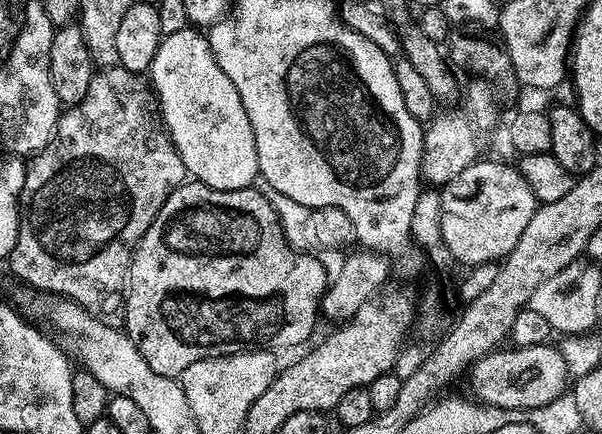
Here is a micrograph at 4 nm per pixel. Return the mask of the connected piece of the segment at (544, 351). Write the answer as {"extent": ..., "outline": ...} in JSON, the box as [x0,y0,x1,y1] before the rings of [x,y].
{"extent":[469,342,569,413],"outline":[[[546,342],[531,346],[499,347],[474,361],[470,366],[469,385],[472,395],[482,406],[497,407],[507,413],[512,411],[538,411],[554,404],[563,394],[569,371],[562,350]]]}

